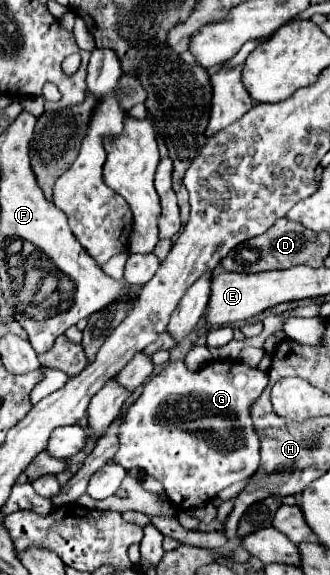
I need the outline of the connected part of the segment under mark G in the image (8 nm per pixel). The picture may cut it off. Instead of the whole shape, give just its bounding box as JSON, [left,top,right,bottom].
[111,360,265,510]

